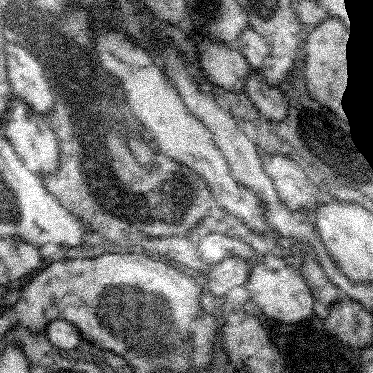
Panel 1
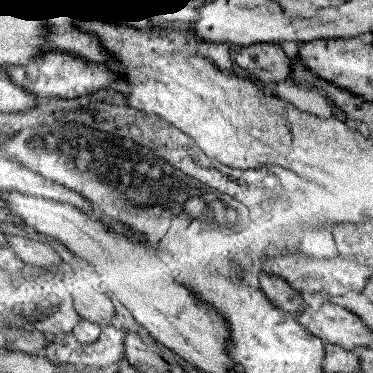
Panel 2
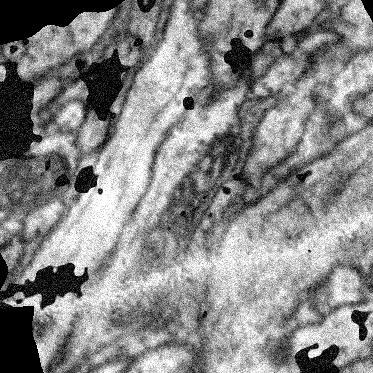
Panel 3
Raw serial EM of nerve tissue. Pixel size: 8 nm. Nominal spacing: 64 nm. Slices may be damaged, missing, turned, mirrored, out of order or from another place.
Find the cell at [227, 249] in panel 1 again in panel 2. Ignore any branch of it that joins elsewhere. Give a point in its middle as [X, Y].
[282, 296]

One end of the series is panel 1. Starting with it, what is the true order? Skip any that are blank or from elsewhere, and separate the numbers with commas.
1, 2, 3

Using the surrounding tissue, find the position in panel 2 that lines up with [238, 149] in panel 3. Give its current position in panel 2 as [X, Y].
[245, 213]

